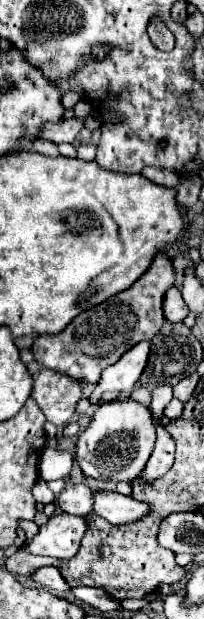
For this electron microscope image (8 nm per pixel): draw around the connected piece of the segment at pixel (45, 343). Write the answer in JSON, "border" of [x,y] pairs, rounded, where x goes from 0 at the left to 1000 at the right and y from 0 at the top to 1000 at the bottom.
{"border":[[[784,409],[765,418],[745,418],[745,431],[725,435],[735,438],[706,441],[637,467],[549,477],[510,489],[392,506],[314,535],[275,541],[186,541],[147,561],[167,580],[225,596],[343,606],[373,616],[480,619],[490,603],[529,590],[569,586],[667,554],[735,551],[794,532],[794,486],[804,473],[863,454],[863,438],[814,409]]]}

